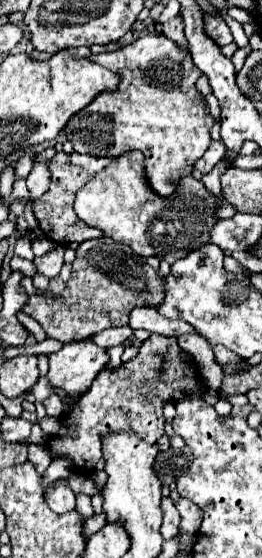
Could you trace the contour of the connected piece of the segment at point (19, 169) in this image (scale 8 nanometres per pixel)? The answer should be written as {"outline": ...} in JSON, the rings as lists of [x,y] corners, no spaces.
{"outline":[[[26,153],[26,155],[16,163],[16,179],[28,177],[28,173],[30,173],[32,167],[34,167],[34,159],[36,159],[34,153]]]}

